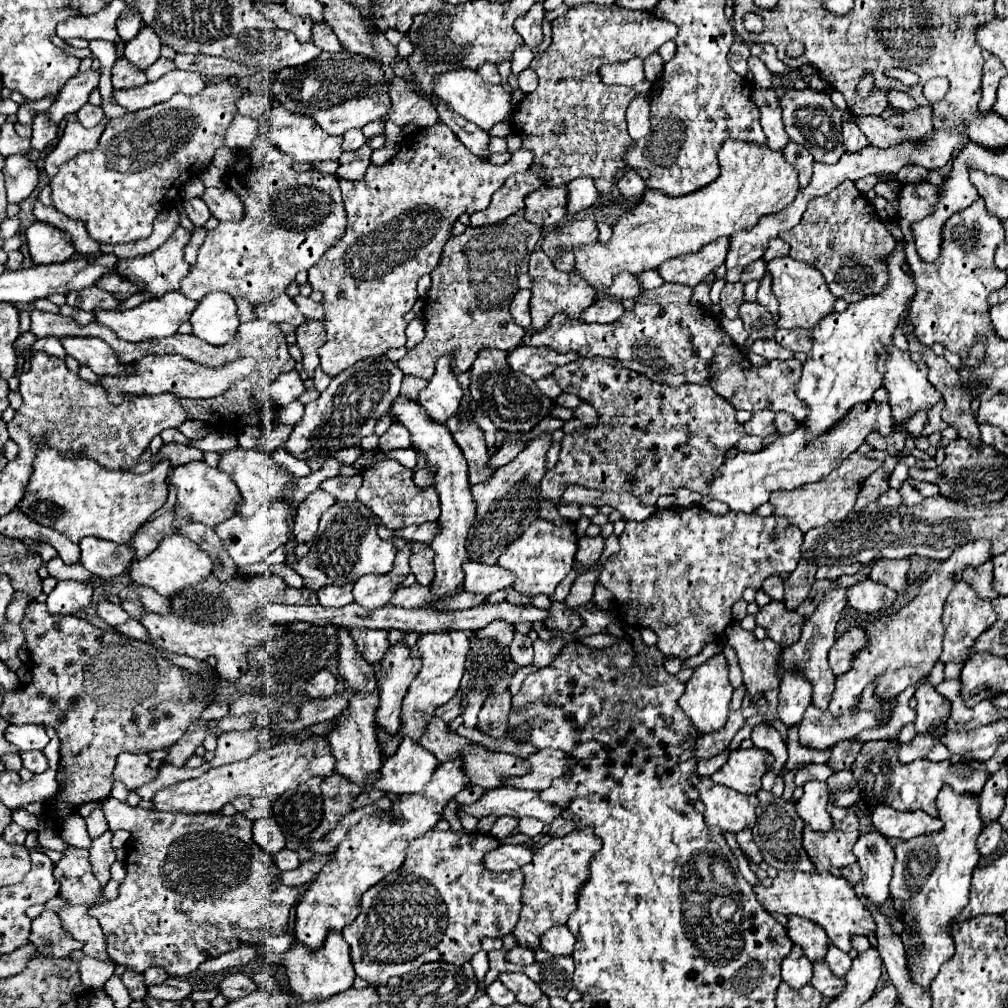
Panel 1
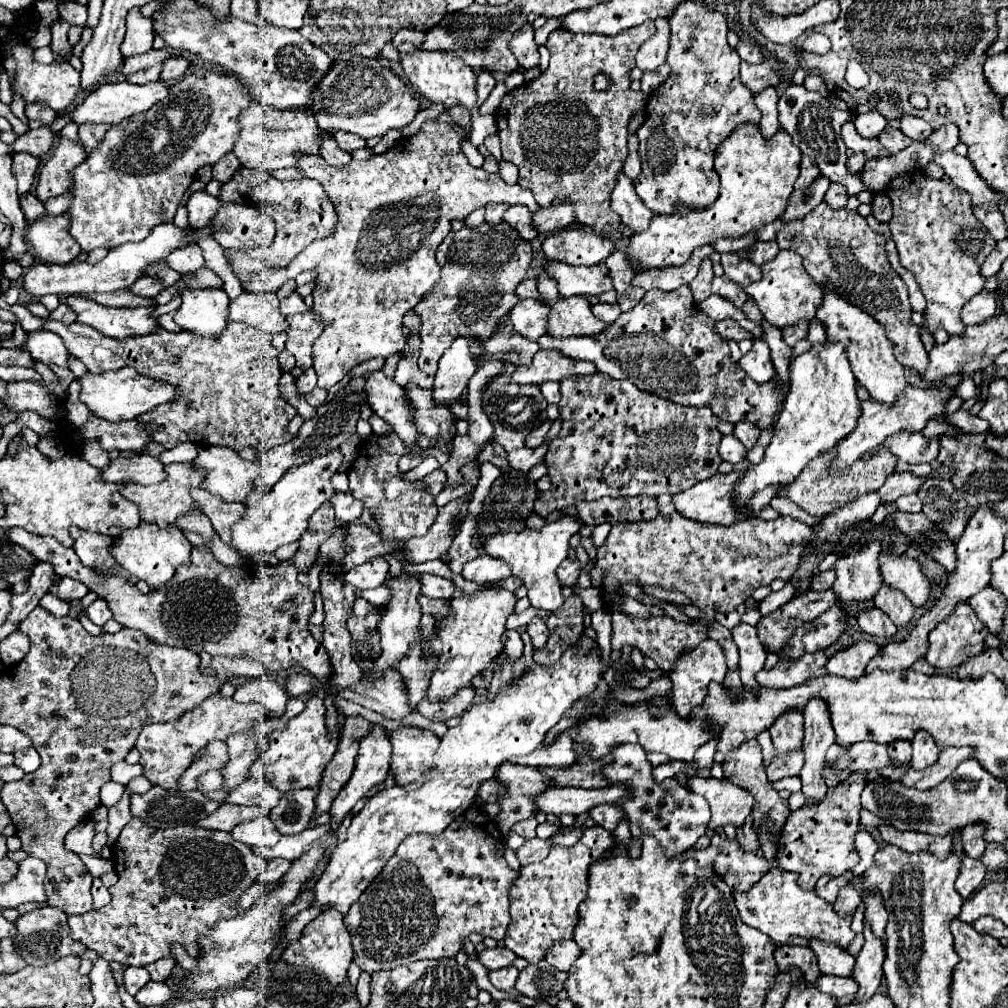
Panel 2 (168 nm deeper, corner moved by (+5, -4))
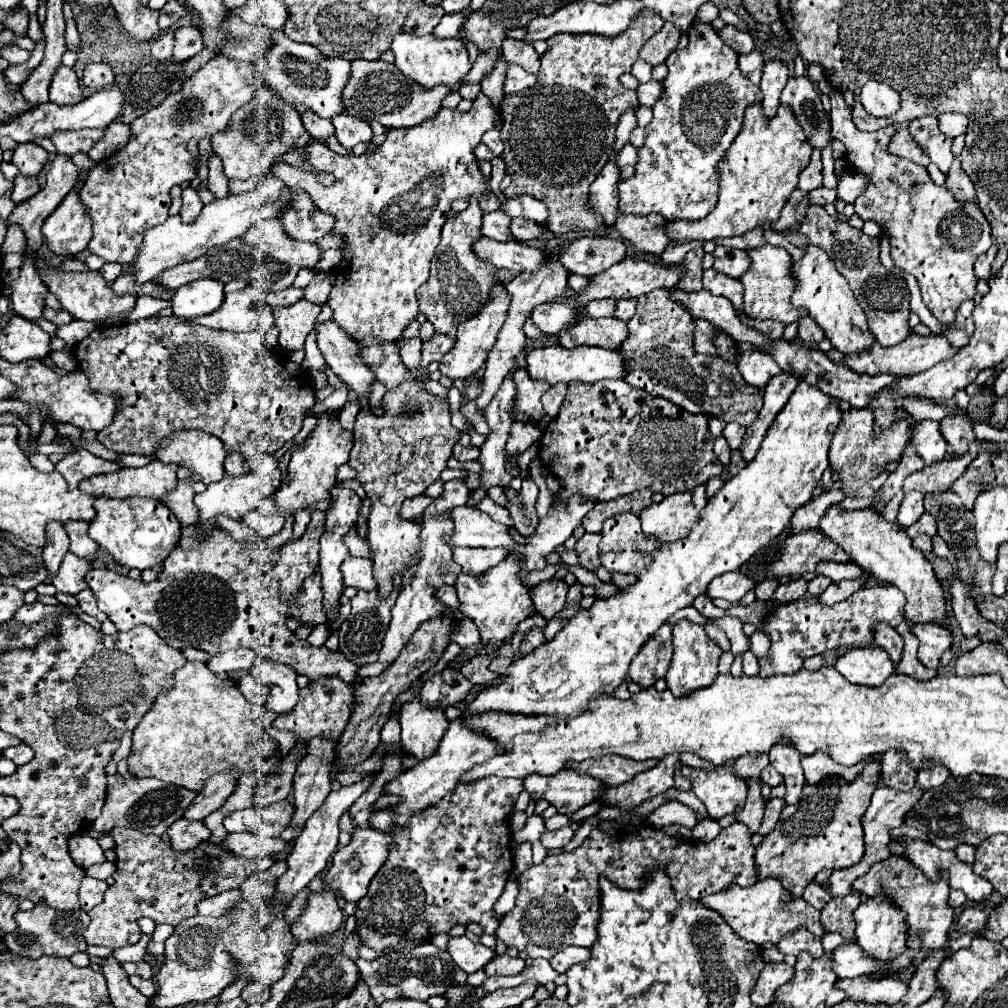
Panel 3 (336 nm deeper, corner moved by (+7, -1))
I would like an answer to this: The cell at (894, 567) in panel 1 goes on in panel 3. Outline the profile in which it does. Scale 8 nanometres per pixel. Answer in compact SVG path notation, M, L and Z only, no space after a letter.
M909 619L901 621L901 625L897 625L897 631L899 631L899 635L903 637L905 645L903 645L901 661L897 663L895 671L897 671L897 673L905 673L905 675L909 675L909 677L913 677L913 679L929 681L929 679L933 679L933 677L937 675L937 671L933 671L933 669L921 665L921 661L917 661L917 639L913 637L913 633L909 633L911 625L913 625L913 621L909 621Z

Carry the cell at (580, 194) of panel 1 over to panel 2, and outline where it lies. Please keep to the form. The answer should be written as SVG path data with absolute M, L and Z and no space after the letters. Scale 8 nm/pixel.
M555 202L551 208L539 208L533 214L531 226L537 230L537 234L545 234L545 232L557 232L563 230L567 226L571 226L573 216L571 216L571 204L563 202Z

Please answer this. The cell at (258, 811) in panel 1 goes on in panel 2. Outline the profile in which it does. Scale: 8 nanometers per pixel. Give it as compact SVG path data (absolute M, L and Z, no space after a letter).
M221 804L211 816L205 816L203 820L195 822L195 826L205 828L205 830L225 830L225 832L229 832L231 828L235 828L235 824L241 824L243 820L251 820L259 814L263 814L263 810L259 806Z

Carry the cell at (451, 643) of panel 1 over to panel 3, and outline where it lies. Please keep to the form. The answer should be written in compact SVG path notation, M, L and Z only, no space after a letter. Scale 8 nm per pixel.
M509 555L501 565L489 569L483 575L465 575L461 573L457 577L455 589L457 589L457 597L459 597L459 609L473 619L473 623L477 623L479 633L481 633L481 641L473 647L463 647L459 657L463 659L461 665L465 665L467 661L471 661L473 657L477 657L481 653L481 649L485 649L491 641L501 643L503 639L507 639L511 633L517 631L519 621L523 621L525 617L531 615L533 611L533 601L529 597L529 589L519 581L519 557L517 555Z

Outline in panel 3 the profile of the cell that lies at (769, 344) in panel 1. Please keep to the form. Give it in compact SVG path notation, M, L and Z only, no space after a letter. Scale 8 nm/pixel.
M751 349L751 351L741 353L741 361L737 363L737 367L741 369L743 379L749 385L759 387L759 389L763 389L769 383L769 379L773 375L777 375L777 371L781 371L769 353L759 351L759 349Z

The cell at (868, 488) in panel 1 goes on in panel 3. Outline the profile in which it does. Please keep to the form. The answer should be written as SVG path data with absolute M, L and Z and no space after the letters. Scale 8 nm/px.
M973 441L973 445L969 447L969 451L965 455L955 457L955 459L945 459L945 461L939 461L931 467L923 467L921 471L911 473L903 483L903 493L909 493L909 491L921 491L921 493L947 491L949 485L953 485L953 481L957 481L961 477L961 473L965 473L967 465L977 457L977 453L981 449L983 449L981 441Z

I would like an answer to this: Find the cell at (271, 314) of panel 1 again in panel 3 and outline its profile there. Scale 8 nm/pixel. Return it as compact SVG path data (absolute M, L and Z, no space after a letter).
M247 285L235 293L227 293L221 309L211 315L193 319L211 329L229 329L229 331L269 331L275 327L273 309L265 301L265 291Z

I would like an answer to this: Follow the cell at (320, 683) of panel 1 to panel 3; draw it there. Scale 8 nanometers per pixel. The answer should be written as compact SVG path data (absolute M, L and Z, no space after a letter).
M257 659L251 669L251 675L257 677L259 683L269 687L271 695L267 701L267 709L275 715L287 715L299 697L297 673L283 663L275 663L269 659Z

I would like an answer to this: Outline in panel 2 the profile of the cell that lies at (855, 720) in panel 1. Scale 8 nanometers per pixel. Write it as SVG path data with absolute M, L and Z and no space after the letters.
M803 750L789 752L787 756L779 756L771 760L771 764L767 766L767 778L771 782L777 782L787 776L799 776L801 766L803 766Z

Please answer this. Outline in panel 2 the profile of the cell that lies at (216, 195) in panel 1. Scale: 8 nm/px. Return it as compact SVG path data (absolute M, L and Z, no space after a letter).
M221 202L213 226L223 228L221 232L215 232L215 240L225 250L267 248L275 238L275 222L251 204Z

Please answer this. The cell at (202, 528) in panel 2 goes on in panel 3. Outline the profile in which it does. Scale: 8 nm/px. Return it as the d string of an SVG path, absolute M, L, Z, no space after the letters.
M179 481L175 491L169 493L169 497L165 499L165 505L171 509L171 513L179 519L183 527L195 525L199 521L199 513L193 503L193 497L195 497L195 491L191 489L191 485L187 481Z

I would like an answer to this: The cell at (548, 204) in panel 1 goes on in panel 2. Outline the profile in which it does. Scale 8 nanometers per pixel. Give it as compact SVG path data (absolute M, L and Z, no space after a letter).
M509 206L503 214L503 222L513 226L519 232L519 238L527 242L531 242L537 236L535 228L531 228L531 212L527 212L527 208L523 206Z

